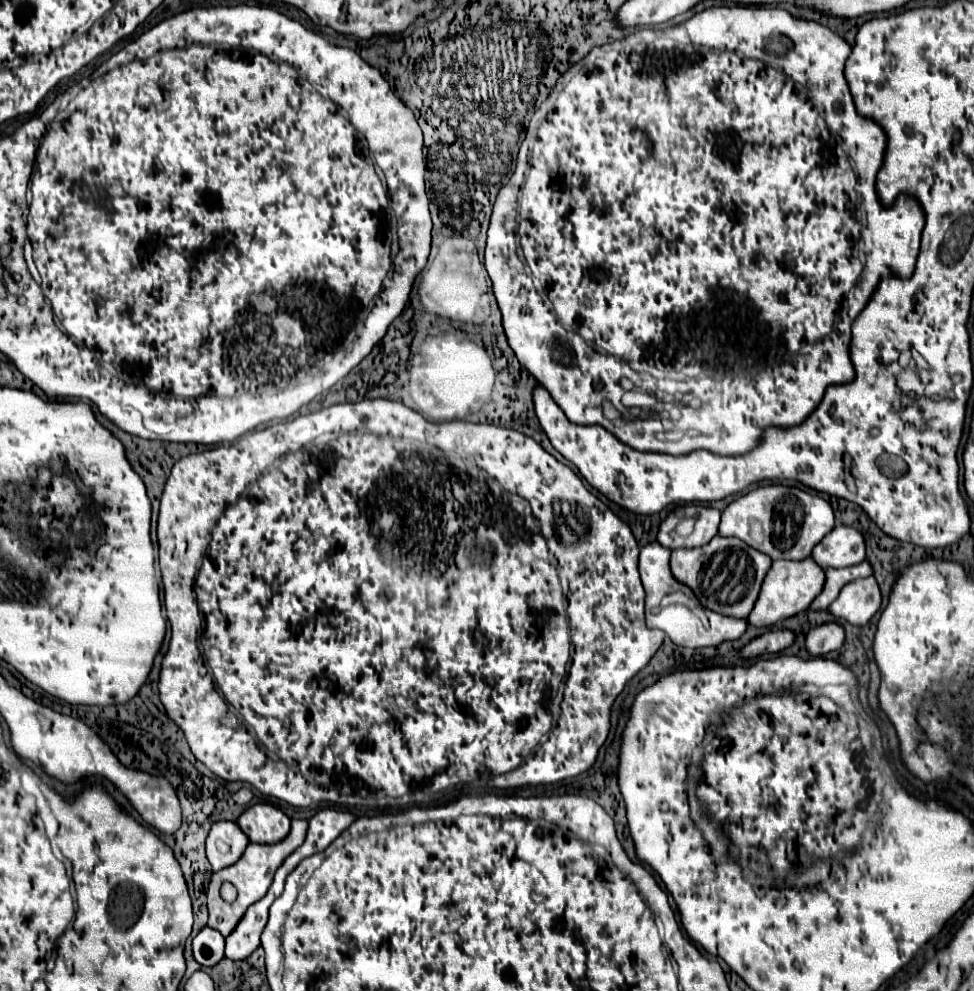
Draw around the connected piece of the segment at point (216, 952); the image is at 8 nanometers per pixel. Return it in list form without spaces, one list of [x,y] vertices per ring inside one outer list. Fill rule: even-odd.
[[[204,926],[192,940],[192,948],[194,958],[202,966],[212,966],[224,958],[224,936],[218,930]]]

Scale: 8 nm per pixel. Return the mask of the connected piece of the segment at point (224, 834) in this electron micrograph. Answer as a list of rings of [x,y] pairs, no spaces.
[[[220,820],[212,824],[210,834],[206,838],[206,856],[212,864],[212,870],[216,872],[224,866],[234,864],[242,856],[248,842],[248,836],[240,830],[236,822]]]

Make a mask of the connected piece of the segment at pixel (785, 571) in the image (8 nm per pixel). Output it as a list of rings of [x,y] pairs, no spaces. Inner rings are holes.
[[[804,558],[804,560],[776,560],[772,564],[772,568],[768,570],[768,576],[764,578],[760,596],[756,600],[756,608],[750,612],[748,620],[754,626],[772,626],[788,616],[794,616],[802,610],[806,610],[812,600],[820,594],[820,590],[824,588],[824,568],[812,558]]]

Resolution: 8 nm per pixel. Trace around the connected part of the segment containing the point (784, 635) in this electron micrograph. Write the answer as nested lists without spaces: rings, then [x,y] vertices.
[[[780,628],[780,630],[768,630],[764,634],[760,634],[758,638],[754,638],[752,642],[748,642],[744,648],[742,648],[742,656],[744,658],[754,658],[754,656],[760,656],[760,654],[776,654],[784,648],[788,648],[792,642],[794,642],[794,632],[792,630],[786,630],[786,628]]]

